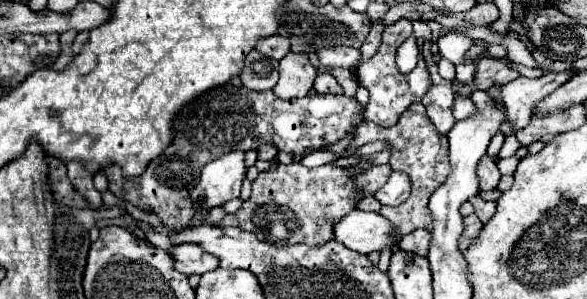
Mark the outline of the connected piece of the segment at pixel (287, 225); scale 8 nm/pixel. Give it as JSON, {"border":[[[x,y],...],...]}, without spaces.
{"border":[[[299,161],[289,165],[279,163],[275,169],[259,173],[259,177],[253,181],[251,197],[239,207],[237,213],[225,215],[219,227],[231,225],[241,231],[249,231],[259,241],[267,243],[321,245],[335,239],[335,223],[339,223],[349,211],[353,211],[363,197],[369,197],[377,189],[381,189],[387,183],[389,175],[389,165],[369,167],[353,179],[347,169],[331,163],[313,169],[301,165]]]}

